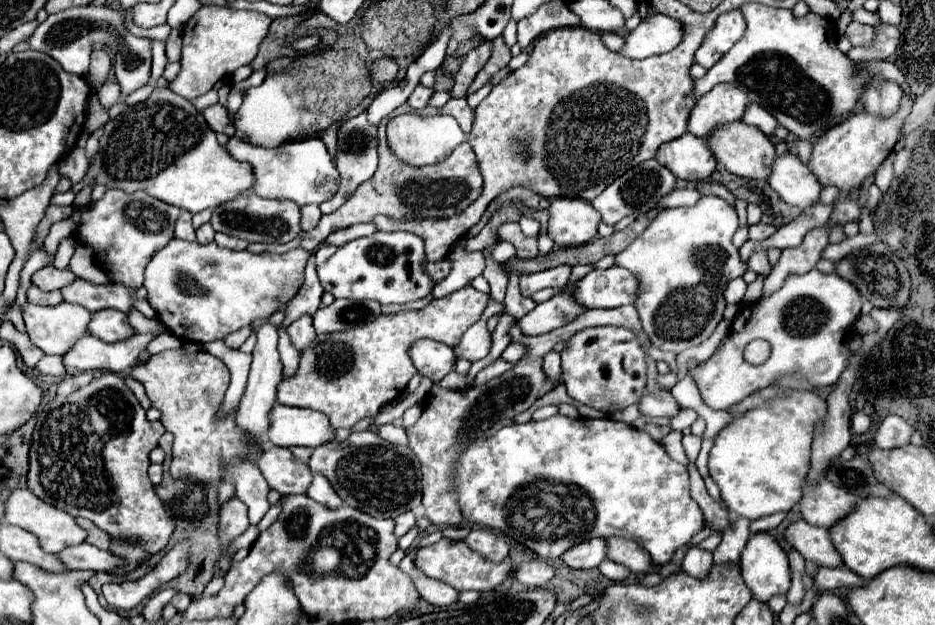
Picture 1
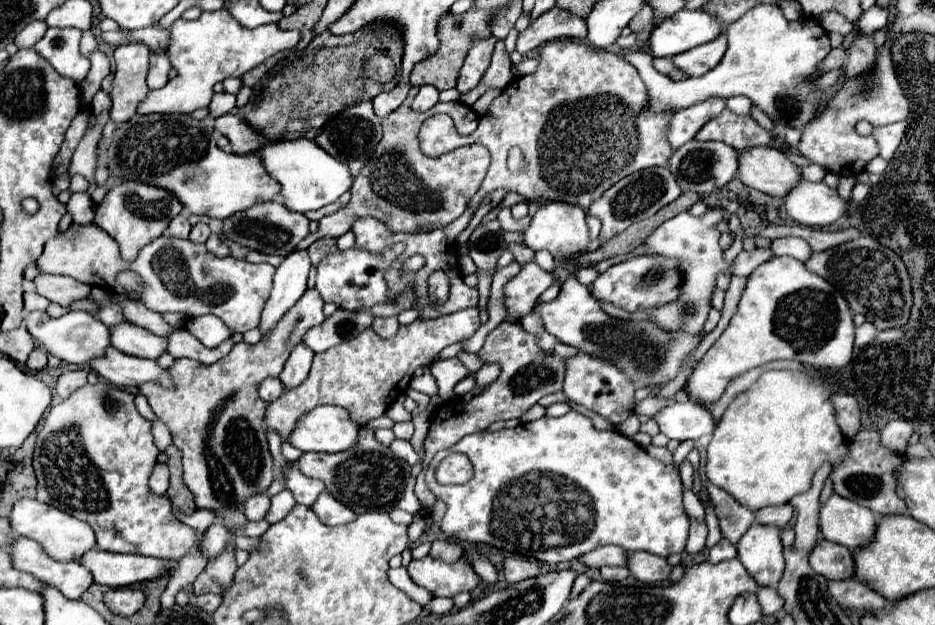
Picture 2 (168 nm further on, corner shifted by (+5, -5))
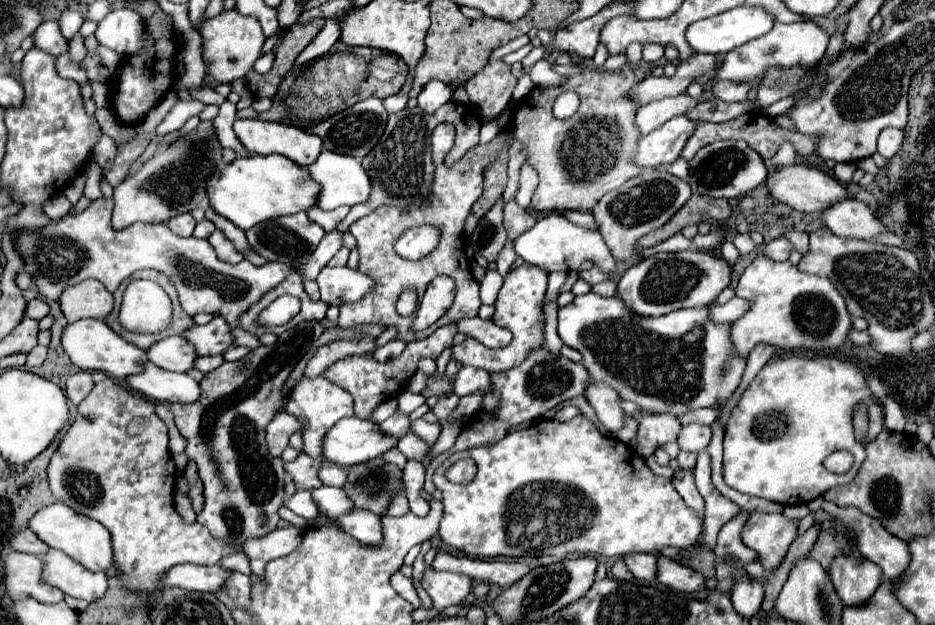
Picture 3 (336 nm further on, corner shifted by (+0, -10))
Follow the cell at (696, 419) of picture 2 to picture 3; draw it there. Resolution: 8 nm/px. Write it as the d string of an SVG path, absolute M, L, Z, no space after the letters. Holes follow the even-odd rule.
M698 422L686 424L686 426L682 426L682 430L678 434L678 446L684 452L700 452L700 450L706 450L710 436L712 436L710 426L698 424Z

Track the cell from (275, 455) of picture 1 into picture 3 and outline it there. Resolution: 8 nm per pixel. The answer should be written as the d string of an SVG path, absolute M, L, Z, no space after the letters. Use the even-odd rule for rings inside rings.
M334 486L312 488L310 494L312 494L312 500L318 504L318 512L332 520L334 516L340 516L354 508L352 500L348 500L348 496L340 488L334 488Z

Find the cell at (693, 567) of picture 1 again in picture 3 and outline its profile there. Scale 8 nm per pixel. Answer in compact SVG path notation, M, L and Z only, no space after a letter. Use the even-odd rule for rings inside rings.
M678 470L678 472L674 474L672 482L674 482L674 488L680 492L680 496L684 498L686 506L688 506L688 508L692 508L692 510L698 514L698 518L702 518L702 520L704 520L704 502L702 502L702 498L700 498L700 496L698 496L698 492L696 492L692 472Z

